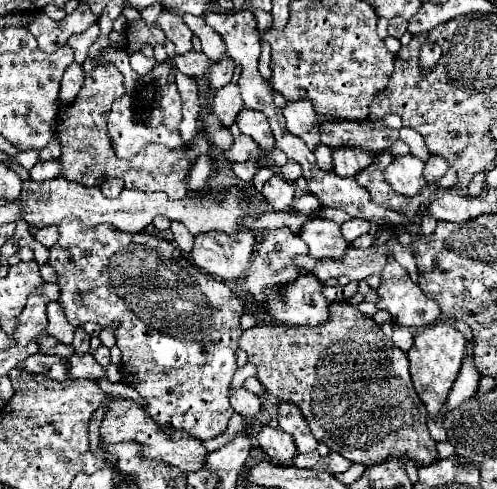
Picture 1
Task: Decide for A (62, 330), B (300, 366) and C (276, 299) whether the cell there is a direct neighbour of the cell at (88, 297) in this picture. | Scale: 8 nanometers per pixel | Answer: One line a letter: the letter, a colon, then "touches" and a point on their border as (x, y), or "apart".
A: touches (65, 317)
B: touches (238, 339)
C: apart

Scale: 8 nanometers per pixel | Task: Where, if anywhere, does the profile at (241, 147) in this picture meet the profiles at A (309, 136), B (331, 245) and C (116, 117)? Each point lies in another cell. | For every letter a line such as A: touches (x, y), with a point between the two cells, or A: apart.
A: apart
B: apart
C: apart

